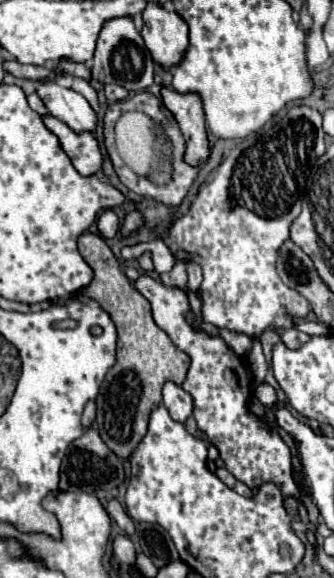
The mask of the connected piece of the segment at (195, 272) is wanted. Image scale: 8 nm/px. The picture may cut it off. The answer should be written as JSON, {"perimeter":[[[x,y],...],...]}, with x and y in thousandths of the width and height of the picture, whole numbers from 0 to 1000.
{"perimeter":[[[569,453],[557,464],[563,464],[563,491],[557,491],[557,502],[563,505],[593,505],[593,498],[605,491],[605,467],[581,453]]]}

